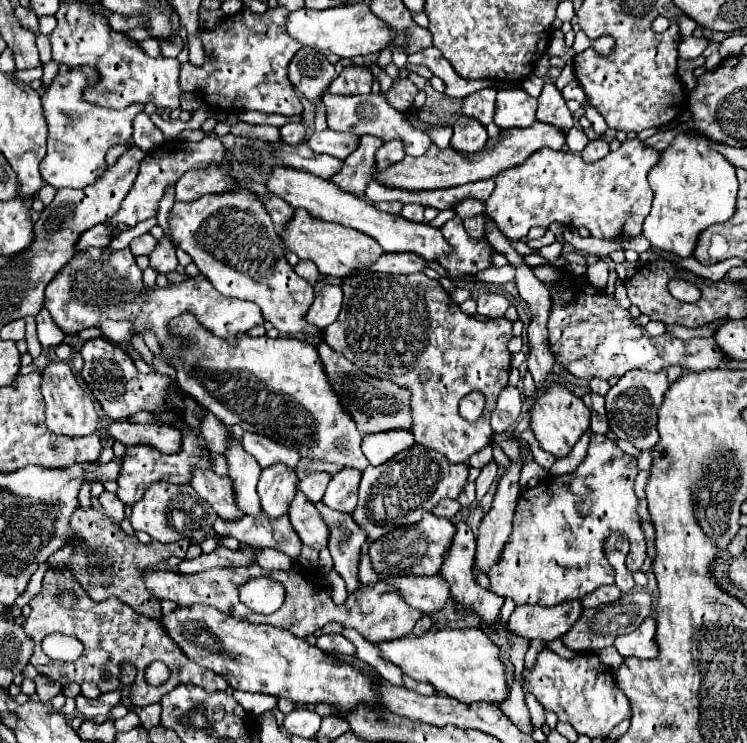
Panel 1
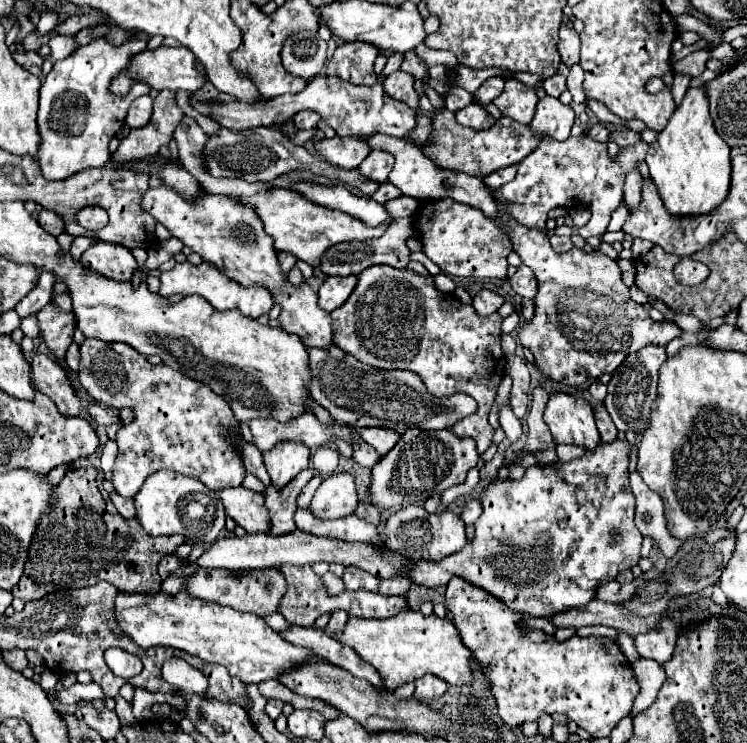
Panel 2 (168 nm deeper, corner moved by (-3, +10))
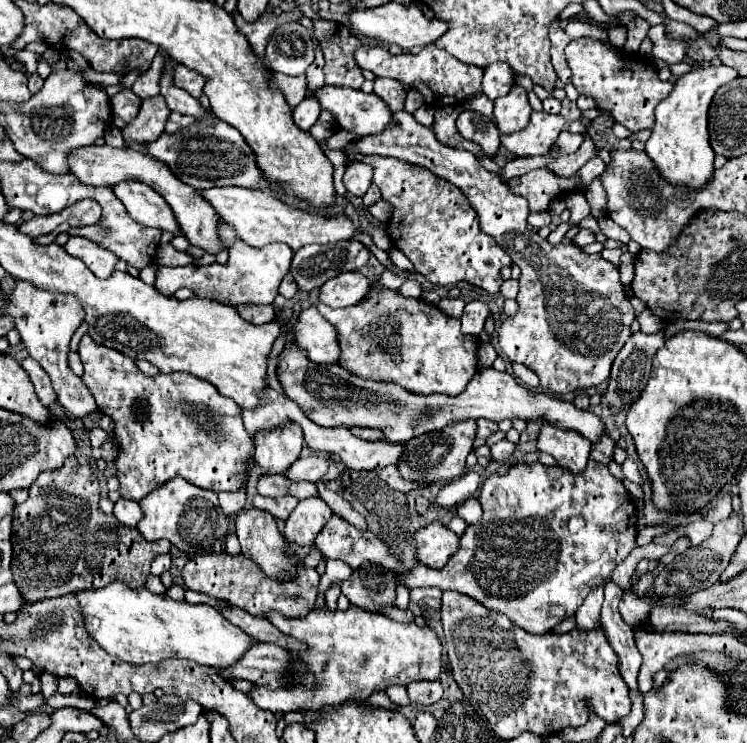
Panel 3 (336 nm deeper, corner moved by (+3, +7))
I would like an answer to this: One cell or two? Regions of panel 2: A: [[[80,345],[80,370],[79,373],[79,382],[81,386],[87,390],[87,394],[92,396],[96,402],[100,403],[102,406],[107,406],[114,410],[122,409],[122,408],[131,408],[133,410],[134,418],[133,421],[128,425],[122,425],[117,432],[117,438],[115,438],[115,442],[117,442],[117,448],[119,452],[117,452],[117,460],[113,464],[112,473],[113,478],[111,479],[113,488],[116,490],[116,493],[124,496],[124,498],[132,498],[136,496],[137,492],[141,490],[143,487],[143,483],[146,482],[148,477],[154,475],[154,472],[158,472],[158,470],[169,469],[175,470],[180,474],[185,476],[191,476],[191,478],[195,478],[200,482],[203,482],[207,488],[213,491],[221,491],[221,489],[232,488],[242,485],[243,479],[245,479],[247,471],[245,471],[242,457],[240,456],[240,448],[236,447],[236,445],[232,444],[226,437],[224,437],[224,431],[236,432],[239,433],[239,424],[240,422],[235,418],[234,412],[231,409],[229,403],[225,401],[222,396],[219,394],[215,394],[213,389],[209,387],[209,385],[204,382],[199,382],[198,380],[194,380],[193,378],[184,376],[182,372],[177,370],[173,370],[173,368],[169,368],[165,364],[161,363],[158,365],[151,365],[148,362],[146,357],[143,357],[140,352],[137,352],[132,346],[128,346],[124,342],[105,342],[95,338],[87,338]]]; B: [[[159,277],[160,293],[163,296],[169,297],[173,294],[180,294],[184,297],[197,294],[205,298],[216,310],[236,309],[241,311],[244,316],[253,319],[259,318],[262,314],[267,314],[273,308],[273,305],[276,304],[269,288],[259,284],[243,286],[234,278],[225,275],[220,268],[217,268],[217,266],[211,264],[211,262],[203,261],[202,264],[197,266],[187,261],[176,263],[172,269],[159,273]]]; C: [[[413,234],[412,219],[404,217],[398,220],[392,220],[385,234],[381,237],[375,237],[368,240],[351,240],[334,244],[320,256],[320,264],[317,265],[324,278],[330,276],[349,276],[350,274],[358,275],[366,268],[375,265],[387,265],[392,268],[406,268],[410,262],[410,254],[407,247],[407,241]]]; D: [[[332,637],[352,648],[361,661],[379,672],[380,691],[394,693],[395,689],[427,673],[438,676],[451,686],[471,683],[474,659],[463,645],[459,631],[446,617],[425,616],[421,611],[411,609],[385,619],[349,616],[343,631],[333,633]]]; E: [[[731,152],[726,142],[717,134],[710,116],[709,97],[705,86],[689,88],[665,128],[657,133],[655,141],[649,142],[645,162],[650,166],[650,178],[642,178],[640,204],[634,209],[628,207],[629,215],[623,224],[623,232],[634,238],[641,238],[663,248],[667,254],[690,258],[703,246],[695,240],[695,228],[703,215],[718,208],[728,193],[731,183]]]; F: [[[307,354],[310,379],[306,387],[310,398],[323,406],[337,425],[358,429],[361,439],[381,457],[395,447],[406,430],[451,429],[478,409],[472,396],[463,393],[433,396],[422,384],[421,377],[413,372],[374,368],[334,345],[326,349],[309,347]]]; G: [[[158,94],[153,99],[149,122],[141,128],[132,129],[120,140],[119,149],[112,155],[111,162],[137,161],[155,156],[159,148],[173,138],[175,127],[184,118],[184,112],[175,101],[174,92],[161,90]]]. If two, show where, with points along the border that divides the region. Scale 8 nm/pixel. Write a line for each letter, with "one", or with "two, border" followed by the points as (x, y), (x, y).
A: one
B: one
C: one
D: one
E: two, border (650, 177), (657, 188), (664, 207), (670, 213), (680, 216), (702, 215)
F: two, border (358, 429), (360, 427), (376, 426), (390, 428), (400, 434)
G: one

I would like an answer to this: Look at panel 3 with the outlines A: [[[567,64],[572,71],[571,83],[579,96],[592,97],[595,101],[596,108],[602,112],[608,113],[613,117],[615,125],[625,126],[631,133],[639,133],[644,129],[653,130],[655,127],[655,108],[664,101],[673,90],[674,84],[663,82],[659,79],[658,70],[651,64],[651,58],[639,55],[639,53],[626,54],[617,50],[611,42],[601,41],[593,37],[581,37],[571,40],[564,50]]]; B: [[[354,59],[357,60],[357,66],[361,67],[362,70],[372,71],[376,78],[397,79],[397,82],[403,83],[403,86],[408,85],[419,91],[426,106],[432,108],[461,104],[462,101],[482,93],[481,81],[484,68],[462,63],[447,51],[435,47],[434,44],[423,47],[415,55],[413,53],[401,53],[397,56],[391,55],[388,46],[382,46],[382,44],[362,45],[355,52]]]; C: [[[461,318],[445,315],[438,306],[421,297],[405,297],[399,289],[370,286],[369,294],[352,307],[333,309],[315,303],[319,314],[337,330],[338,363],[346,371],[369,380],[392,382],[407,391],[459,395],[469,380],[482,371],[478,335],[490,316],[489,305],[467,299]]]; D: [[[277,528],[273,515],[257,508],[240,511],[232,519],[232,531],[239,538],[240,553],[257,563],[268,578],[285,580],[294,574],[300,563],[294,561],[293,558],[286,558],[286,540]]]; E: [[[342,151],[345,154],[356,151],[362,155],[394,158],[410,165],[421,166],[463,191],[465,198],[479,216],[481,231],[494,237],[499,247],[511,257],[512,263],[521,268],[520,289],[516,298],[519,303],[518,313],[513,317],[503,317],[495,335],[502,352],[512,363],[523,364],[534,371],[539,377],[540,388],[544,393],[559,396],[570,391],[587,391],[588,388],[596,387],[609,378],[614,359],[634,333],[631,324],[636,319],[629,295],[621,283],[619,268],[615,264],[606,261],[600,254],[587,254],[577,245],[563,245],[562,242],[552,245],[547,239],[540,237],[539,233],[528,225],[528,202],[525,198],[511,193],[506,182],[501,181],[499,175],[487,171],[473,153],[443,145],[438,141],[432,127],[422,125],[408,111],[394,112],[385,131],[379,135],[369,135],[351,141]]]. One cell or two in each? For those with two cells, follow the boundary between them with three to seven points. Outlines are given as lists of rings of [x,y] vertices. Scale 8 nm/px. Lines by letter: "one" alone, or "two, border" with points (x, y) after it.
A: one
B: one
C: two, border (460, 319), (460, 329), (466, 334), (475, 334), (477, 336)
D: one
E: one

